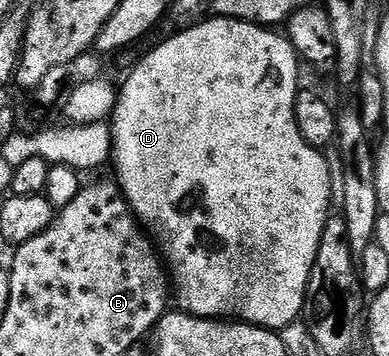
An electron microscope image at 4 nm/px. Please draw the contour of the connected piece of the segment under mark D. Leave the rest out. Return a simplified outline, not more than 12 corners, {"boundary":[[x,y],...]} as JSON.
{"boundary":[[288,36],[151,50],[111,166],[176,304],[280,331],[331,215]]}

